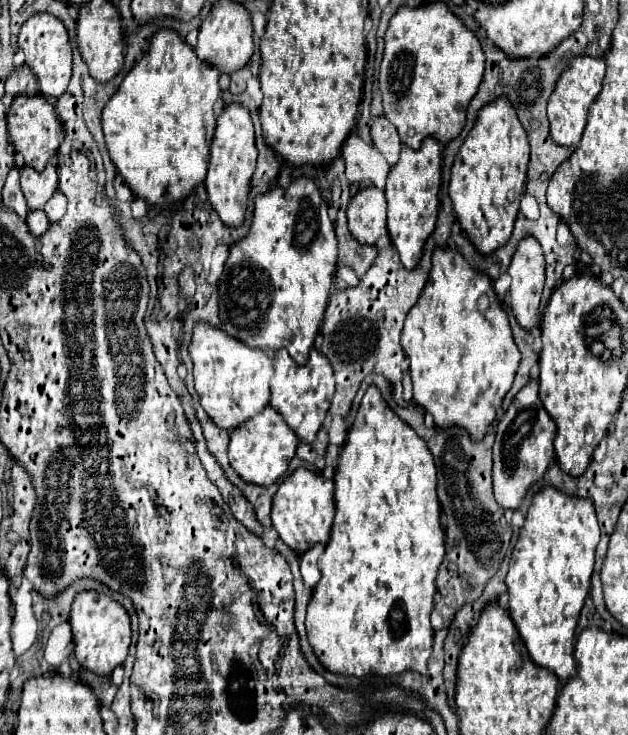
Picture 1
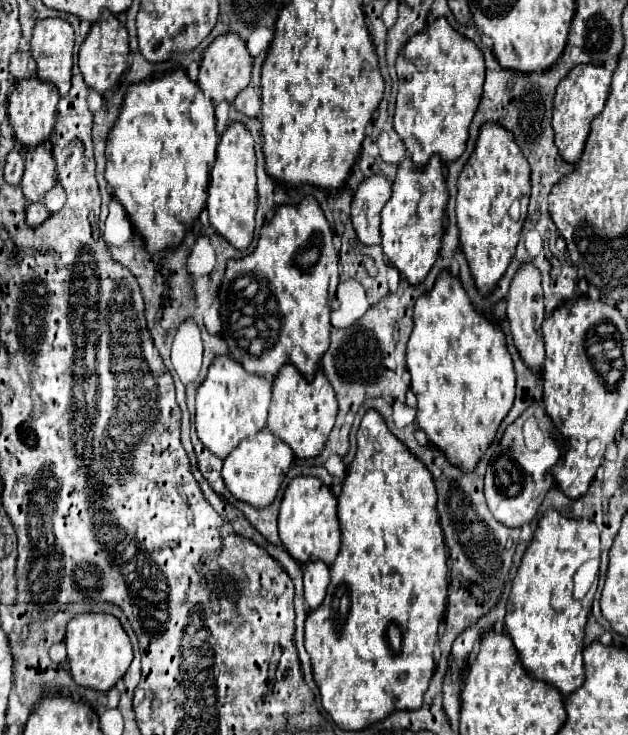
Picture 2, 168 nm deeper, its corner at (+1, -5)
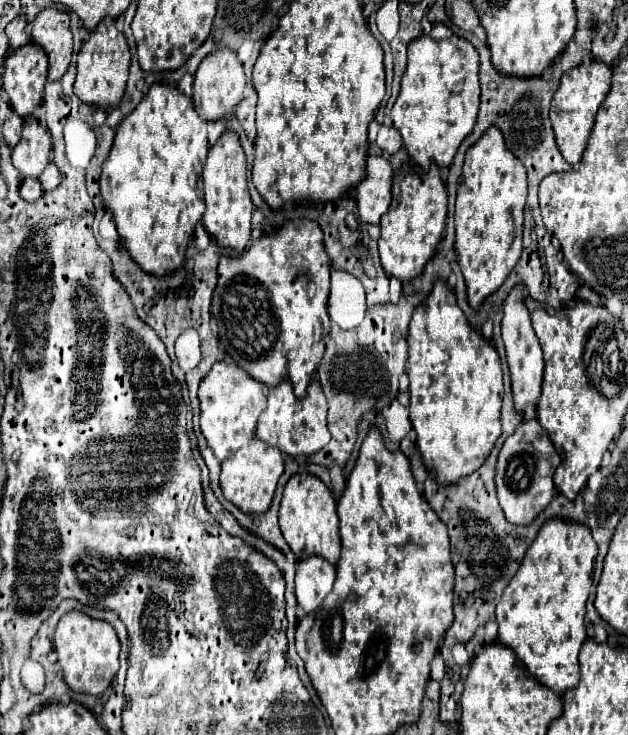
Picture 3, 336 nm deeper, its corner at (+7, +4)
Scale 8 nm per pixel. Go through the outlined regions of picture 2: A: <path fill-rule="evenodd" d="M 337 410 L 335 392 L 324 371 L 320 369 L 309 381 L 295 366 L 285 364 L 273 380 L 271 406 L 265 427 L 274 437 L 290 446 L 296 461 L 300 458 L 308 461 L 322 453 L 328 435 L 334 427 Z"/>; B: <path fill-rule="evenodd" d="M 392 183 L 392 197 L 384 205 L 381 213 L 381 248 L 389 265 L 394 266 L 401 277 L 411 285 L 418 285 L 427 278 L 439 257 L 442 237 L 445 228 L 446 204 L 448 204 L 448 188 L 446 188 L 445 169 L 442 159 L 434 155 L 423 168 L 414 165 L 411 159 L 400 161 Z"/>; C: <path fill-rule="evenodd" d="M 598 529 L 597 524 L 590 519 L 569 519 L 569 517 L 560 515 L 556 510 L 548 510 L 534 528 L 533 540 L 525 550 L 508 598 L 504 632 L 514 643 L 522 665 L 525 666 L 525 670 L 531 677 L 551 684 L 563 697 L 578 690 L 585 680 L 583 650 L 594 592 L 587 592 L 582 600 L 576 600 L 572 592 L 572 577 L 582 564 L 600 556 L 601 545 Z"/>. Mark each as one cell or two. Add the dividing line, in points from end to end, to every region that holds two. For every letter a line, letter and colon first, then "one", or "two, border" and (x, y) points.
A: one
B: one
C: one

